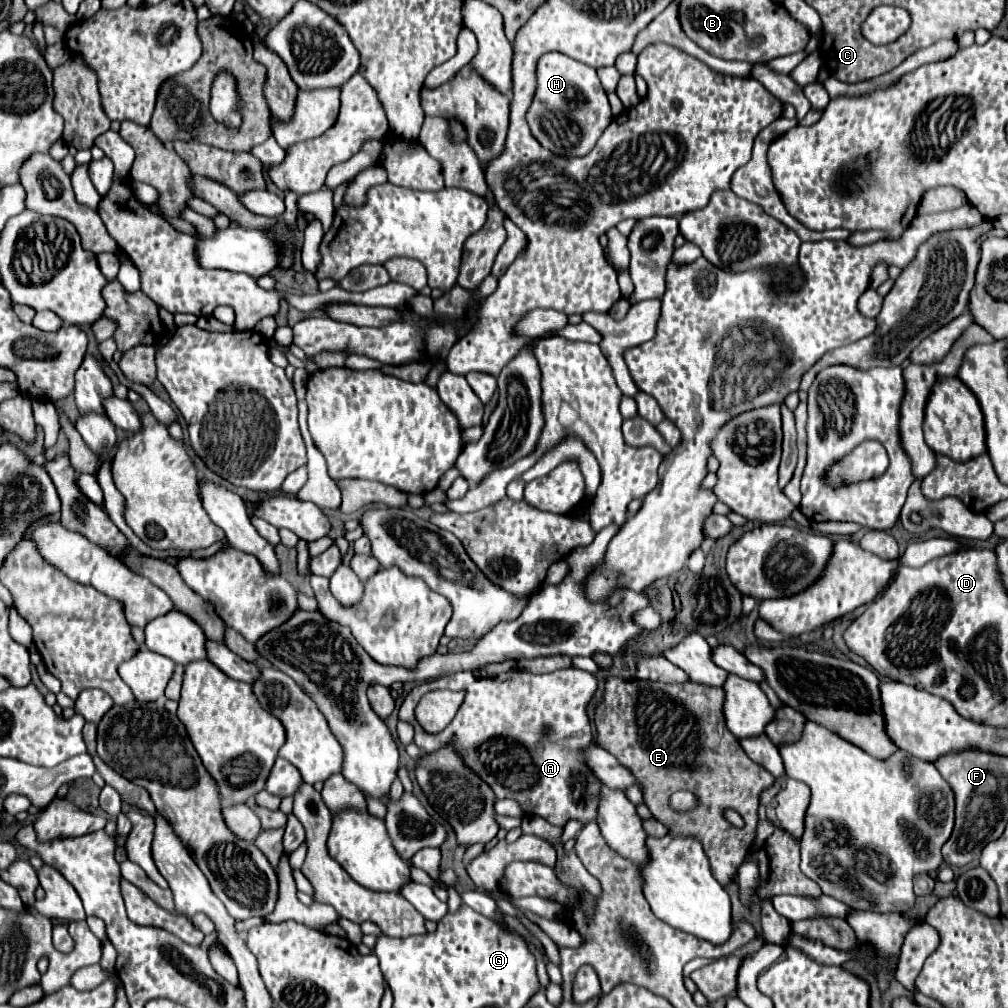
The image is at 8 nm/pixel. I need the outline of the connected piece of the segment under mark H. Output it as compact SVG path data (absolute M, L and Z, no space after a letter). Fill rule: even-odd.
M548 52L542 54L536 64L536 92L526 112L526 120L532 136L550 152L558 156L584 156L592 150L592 146L612 120L612 112L606 92L600 86L600 80L592 66L568 58L566 54L560 52ZM552 110L560 110L564 114L564 120L560 122L560 128L550 128L548 134L546 130L542 130L540 116Z

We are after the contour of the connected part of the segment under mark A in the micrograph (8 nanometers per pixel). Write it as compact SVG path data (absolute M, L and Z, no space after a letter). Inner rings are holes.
M564 668L550 674L528 674L522 670L512 670L496 678L474 678L472 672L461 671L416 686L402 702L398 718L408 724L414 724L414 732L416 732L414 744L422 748L426 754L434 754L446 744L452 744L456 752L464 758L464 764L472 768L476 776L492 788L498 800L506 800L506 798L516 800L520 802L520 808L524 814L542 816L550 824L564 826L570 818L578 818L580 822L590 822L592 814L596 814L596 806L592 806L592 790L596 790L600 782L592 778L584 762L576 758L576 754L580 754L584 746L590 746L594 738L590 720L586 714L586 704L590 702L594 692L596 692L596 678L588 672L574 670L574 668ZM438 688L464 690L466 692L464 702L456 718L450 722L450 726L446 726L446 730L442 730L440 734L426 734L420 728L420 724L412 722L414 708L426 692L432 692ZM546 728L550 728L548 734L544 734Z

